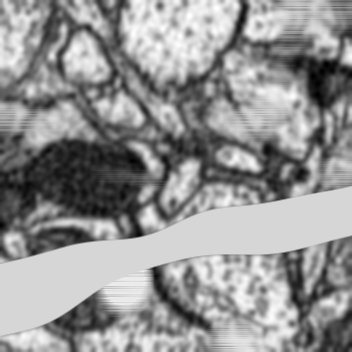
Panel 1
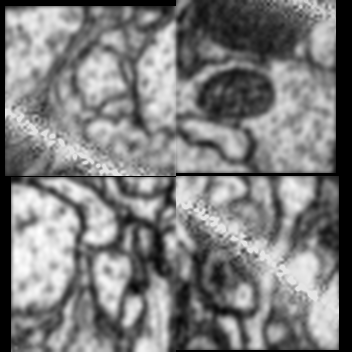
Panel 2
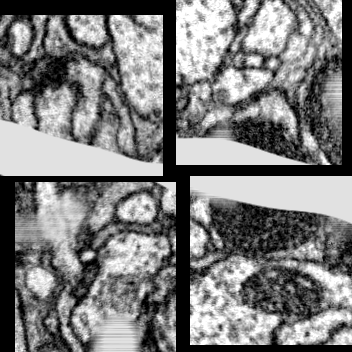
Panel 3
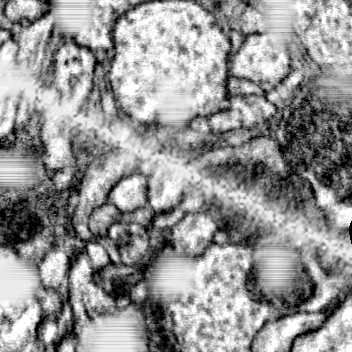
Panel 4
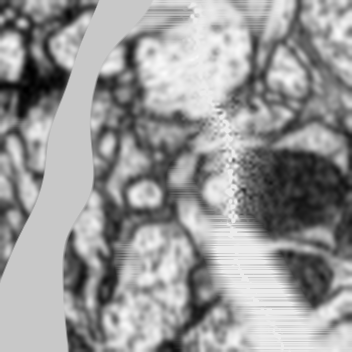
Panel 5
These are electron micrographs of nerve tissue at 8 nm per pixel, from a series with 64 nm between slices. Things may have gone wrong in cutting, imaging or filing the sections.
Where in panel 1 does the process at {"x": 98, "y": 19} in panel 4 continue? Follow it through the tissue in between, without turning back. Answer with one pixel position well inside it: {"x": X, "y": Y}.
{"x": 266, "y": 19}

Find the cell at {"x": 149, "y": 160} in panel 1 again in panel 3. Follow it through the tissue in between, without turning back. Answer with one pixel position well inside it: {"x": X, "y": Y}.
{"x": 201, "y": 210}

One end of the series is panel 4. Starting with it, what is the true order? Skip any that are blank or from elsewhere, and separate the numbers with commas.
4, 2, 3, 5, 1

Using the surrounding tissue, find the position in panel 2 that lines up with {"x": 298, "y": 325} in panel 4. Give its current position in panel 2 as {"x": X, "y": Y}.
{"x": 216, "y": 131}

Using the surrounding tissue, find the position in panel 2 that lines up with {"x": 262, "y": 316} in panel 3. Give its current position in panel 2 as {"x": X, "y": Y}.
{"x": 253, "y": 124}

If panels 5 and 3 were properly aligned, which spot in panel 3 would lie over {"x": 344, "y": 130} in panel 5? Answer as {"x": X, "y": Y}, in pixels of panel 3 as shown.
{"x": 305, "y": 93}

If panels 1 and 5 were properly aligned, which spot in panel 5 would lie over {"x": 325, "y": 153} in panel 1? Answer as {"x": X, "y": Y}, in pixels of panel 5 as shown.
{"x": 11, "y": 172}

